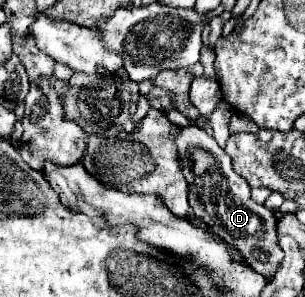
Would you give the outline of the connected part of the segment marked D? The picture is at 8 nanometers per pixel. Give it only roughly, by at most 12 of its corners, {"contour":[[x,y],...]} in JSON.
{"contour":[[202,128],[176,138],[190,212],[272,278],[272,210]]}

